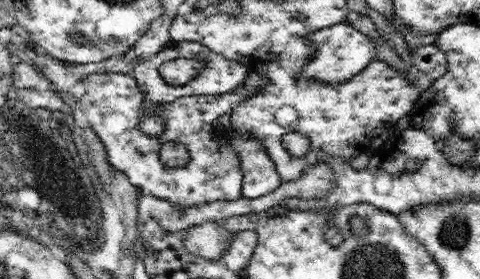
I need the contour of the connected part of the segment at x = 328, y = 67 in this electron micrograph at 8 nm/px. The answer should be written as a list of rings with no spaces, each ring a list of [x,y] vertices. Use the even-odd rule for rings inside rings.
[[[347,20],[315,31],[315,33],[309,35],[309,38],[313,40],[317,53],[311,61],[307,61],[307,65],[303,67],[301,74],[303,74],[303,78],[317,82],[342,84],[363,71],[377,54],[377,40],[371,39],[354,29]]]

